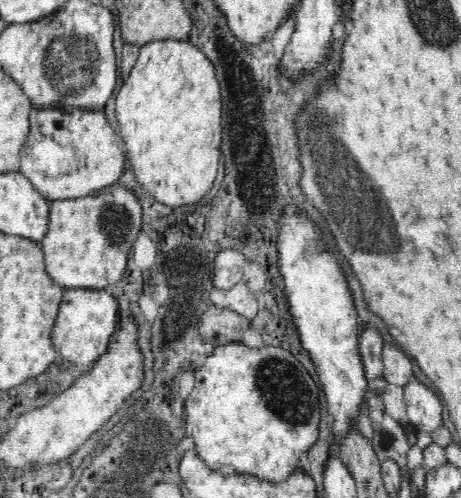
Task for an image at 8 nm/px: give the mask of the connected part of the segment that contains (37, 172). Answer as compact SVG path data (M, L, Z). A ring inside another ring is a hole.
M32 108L29 134L20 150L19 171L49 202L69 201L87 197L91 193L97 193L98 190L117 183L124 172L123 158L125 154L121 138L117 137L115 131L111 129L104 111L75 110L74 113L67 114L63 108L60 110Z

